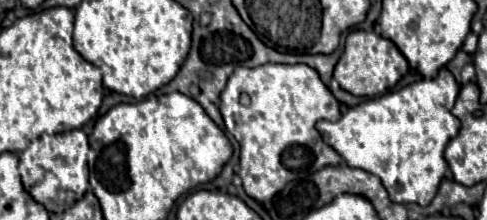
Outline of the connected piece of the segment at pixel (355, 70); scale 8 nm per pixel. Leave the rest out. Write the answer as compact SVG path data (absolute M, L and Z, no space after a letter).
M353 30L347 40L345 40L345 50L335 66L335 80L339 82L339 86L355 96L377 96L387 92L389 88L393 88L399 78L409 70L409 64L405 60L405 56L399 52L399 48L375 34L375 32L367 32L367 30Z

